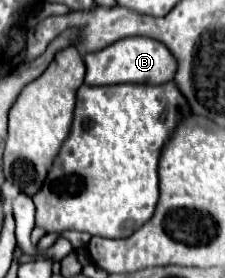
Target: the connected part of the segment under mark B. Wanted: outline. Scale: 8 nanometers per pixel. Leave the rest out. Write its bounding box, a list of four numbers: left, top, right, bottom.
[85,37,177,85]

